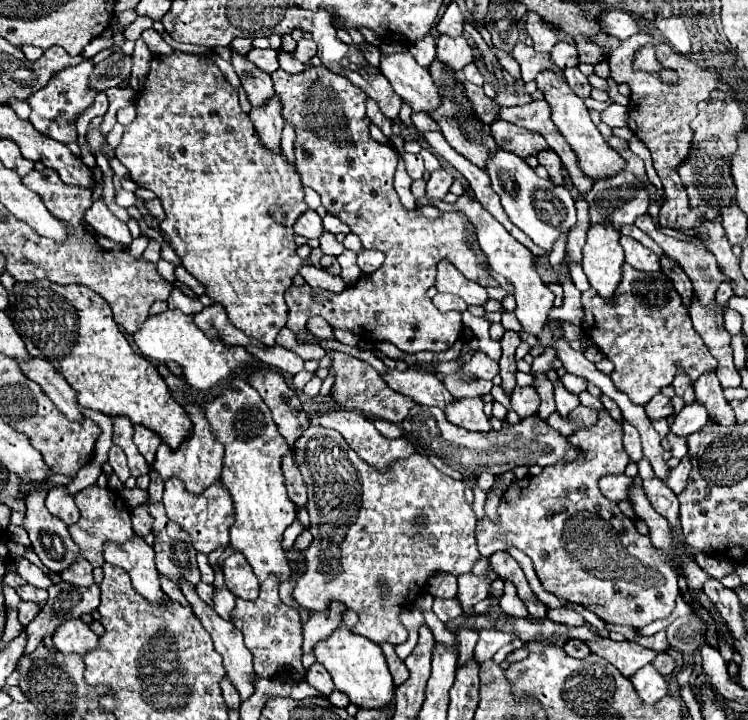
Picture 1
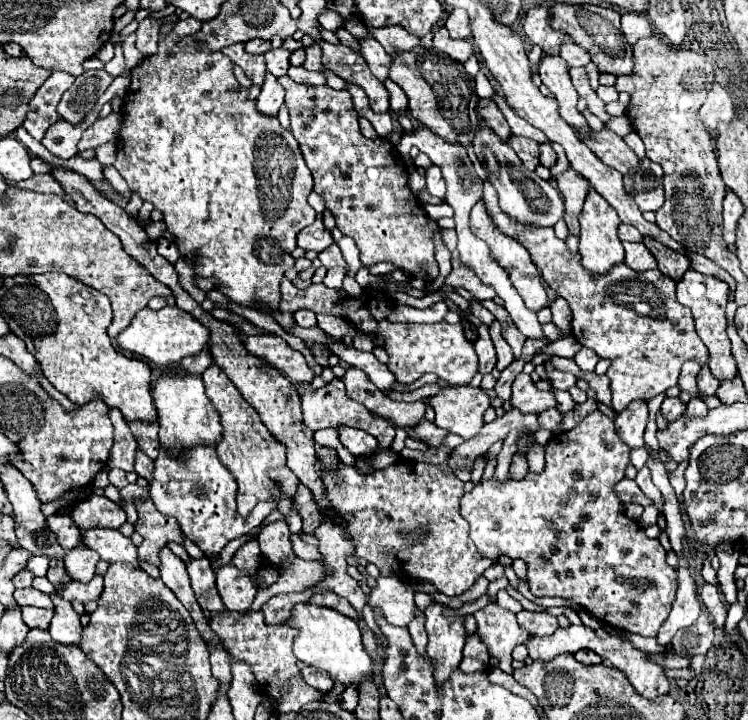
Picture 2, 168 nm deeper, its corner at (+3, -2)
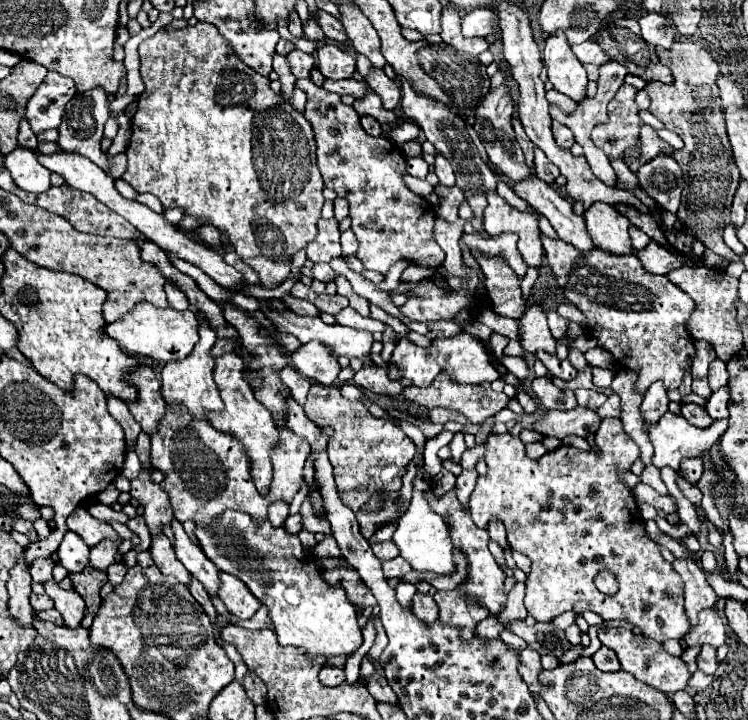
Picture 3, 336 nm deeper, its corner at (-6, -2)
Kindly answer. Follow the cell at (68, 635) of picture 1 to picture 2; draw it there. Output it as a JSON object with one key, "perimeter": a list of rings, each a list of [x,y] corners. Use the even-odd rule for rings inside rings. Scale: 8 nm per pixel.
{"perimeter":[[[53,592],[49,598],[55,608],[55,616],[49,626],[51,638],[59,644],[79,644],[81,630],[83,630],[83,626],[79,622],[79,614],[73,610],[71,602],[61,598],[59,594]]]}

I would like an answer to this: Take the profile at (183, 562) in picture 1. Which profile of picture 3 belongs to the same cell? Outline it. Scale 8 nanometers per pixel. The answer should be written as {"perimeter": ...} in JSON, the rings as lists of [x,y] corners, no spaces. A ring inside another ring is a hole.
{"perimeter":[[[142,468],[140,476],[132,480],[130,496],[144,506],[144,520],[148,524],[150,536],[162,534],[164,526],[170,526],[174,520],[174,512],[170,508],[170,498],[166,492],[150,480],[150,470]]]}

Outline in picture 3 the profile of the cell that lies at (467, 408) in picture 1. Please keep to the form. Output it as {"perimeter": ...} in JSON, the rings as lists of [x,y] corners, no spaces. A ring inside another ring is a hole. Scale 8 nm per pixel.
{"perimeter":[[[438,376],[428,388],[406,386],[402,390],[402,396],[406,396],[406,400],[416,402],[416,404],[428,408],[428,410],[436,408],[436,406],[442,406],[442,408],[448,408],[448,410],[456,410],[456,412],[464,414],[472,424],[482,424],[486,418],[490,418],[496,412],[500,412],[502,408],[506,408],[508,400],[510,400],[504,392],[494,392],[494,390],[482,388],[482,386],[462,386],[462,384],[456,384],[454,380],[450,380],[448,376]]]}

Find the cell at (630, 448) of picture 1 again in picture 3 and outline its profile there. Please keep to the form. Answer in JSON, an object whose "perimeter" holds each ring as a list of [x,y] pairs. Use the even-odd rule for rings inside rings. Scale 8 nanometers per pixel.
{"perimeter":[[[654,382],[642,400],[640,406],[640,414],[644,418],[644,424],[658,424],[660,416],[668,410],[668,398],[666,398],[666,390],[662,382]]]}

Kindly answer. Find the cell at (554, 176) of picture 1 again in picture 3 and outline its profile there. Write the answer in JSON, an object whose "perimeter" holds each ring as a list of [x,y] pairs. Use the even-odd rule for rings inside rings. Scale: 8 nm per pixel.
{"perimeter":[[[554,122],[552,124],[552,132],[554,132],[554,140],[556,140],[556,144],[560,146],[560,148],[570,148],[572,144],[574,144],[574,136],[572,136],[572,132],[564,126],[564,124],[560,124],[560,122]]]}

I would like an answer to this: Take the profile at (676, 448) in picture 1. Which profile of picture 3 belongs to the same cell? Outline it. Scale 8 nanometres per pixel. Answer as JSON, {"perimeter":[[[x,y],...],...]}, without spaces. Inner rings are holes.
{"perimeter":[[[666,412],[660,422],[656,426],[648,426],[648,436],[650,442],[654,446],[654,466],[662,468],[662,466],[672,466],[674,470],[680,468],[682,458],[694,458],[694,456],[702,456],[702,452],[710,450],[722,436],[722,432],[726,432],[728,428],[728,420],[714,420],[710,426],[706,428],[698,428],[694,424],[690,424],[682,414],[674,414],[674,412]]]}

